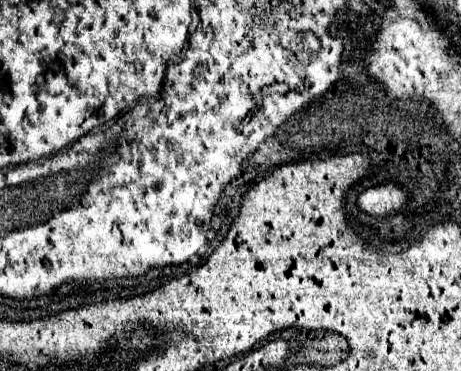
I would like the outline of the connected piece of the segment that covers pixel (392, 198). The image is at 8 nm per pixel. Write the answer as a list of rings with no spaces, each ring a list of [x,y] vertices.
[[[384,184],[364,190],[358,196],[358,206],[372,216],[390,216],[406,206],[406,198],[394,184]]]

